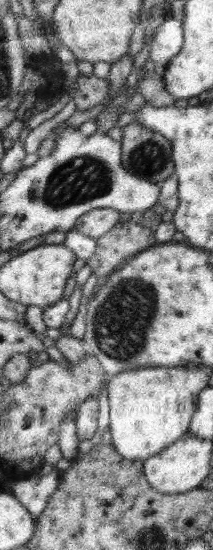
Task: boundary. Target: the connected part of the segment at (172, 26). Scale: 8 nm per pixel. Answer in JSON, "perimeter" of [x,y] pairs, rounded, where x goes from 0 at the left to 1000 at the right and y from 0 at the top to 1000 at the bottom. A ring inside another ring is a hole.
{"perimeter":[[[784,31],[746,45],[709,75],[700,104],[718,115],[784,120],[789,115],[850,93],[864,80],[854,38],[812,31]]]}

